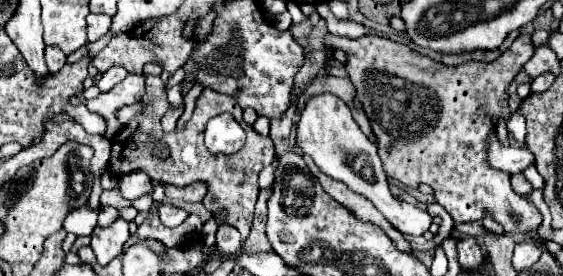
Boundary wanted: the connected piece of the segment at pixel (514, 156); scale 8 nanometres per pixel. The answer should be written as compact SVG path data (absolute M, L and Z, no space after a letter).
M496 133L488 141L488 163L494 169L506 171L510 175L524 171L534 163L534 155L528 149L516 149L516 147L504 147Z

